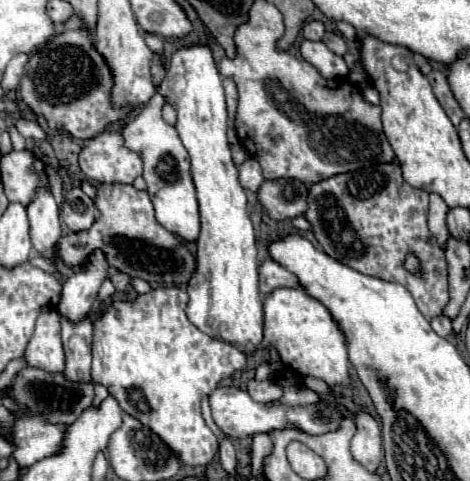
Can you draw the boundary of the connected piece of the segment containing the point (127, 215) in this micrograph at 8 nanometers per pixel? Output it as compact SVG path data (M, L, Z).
M99 185L95 205L101 217L89 231L63 235L59 241L57 259L69 267L87 263L87 257L97 247L107 255L109 265L119 271L145 279L151 287L171 287L187 283L197 267L195 257L181 239L163 229L153 215L151 199L145 191L137 191L133 185Z

